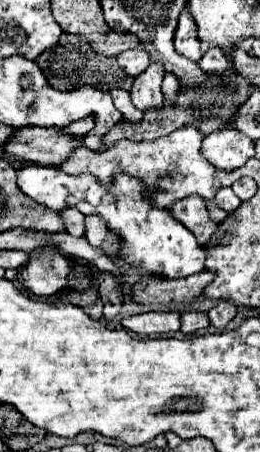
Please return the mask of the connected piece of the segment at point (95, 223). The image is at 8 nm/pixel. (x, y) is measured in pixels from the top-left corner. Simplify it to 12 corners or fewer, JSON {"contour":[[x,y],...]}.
{"contour":[[92,214],[86,218],[86,240],[100,246],[106,236],[106,222]]}

